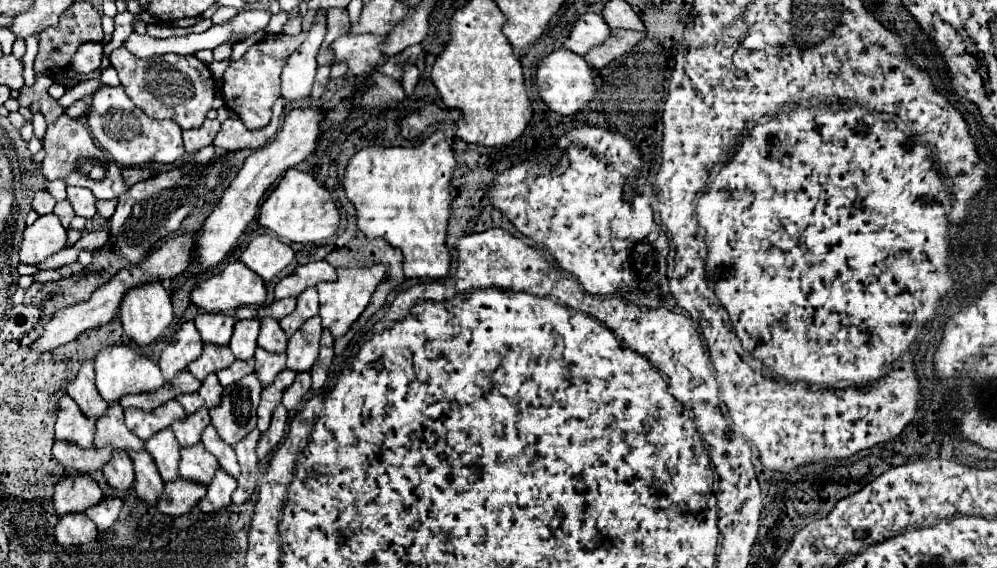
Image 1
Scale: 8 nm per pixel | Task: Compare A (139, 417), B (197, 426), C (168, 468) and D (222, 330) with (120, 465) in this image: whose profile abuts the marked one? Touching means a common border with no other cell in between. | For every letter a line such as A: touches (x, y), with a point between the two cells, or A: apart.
A: apart
B: apart
C: apart
D: apart

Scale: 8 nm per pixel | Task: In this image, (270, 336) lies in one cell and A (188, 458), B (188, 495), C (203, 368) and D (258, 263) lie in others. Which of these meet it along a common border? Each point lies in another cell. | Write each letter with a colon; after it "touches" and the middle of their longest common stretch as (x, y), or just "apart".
A: apart
B: apart
C: apart
D: apart

